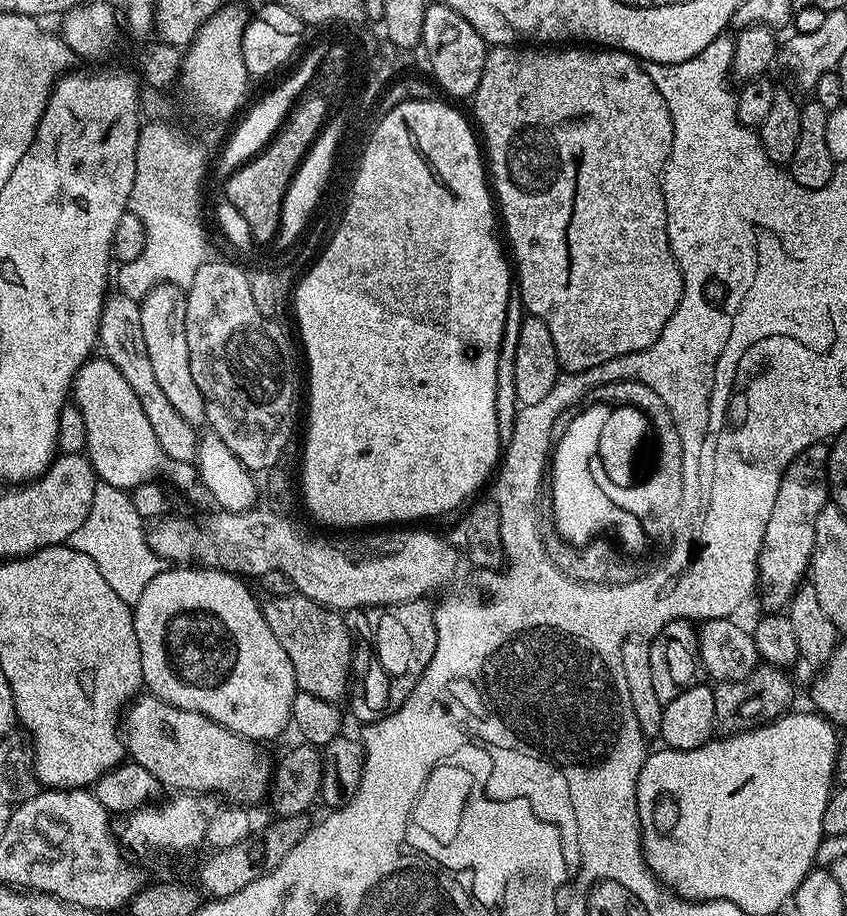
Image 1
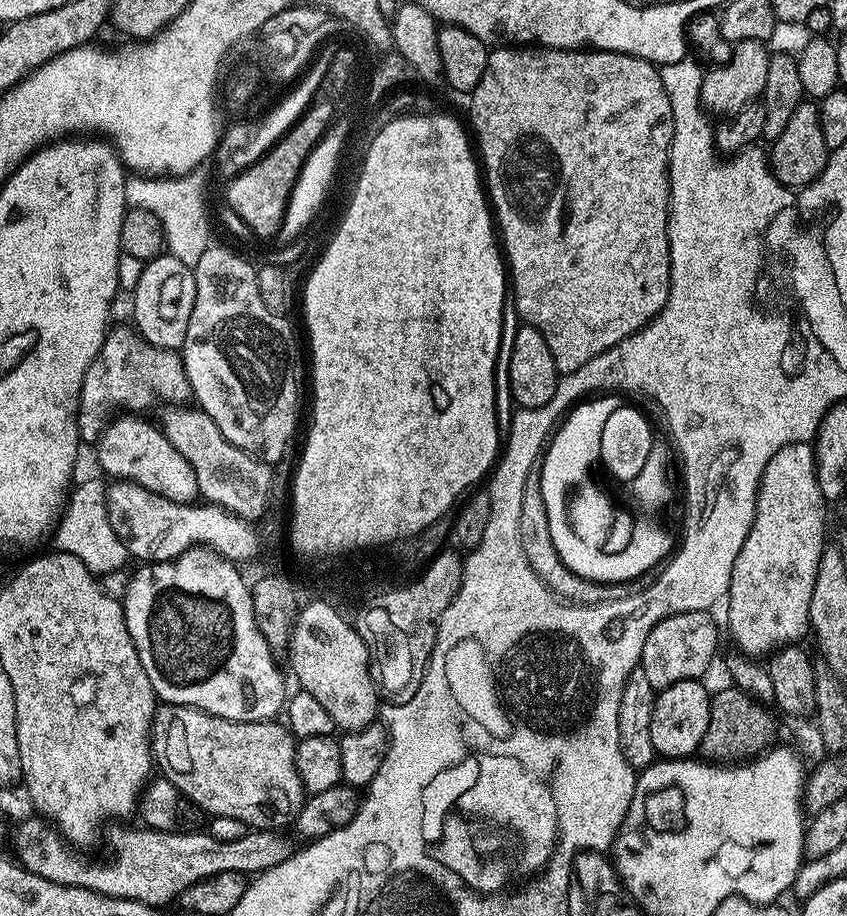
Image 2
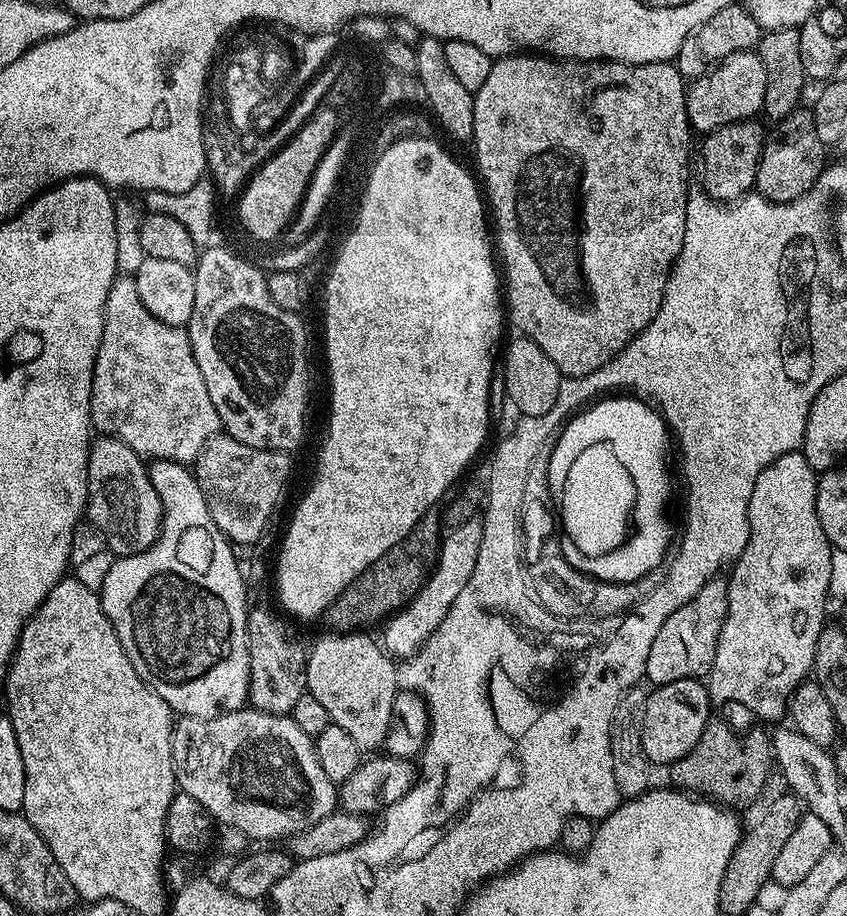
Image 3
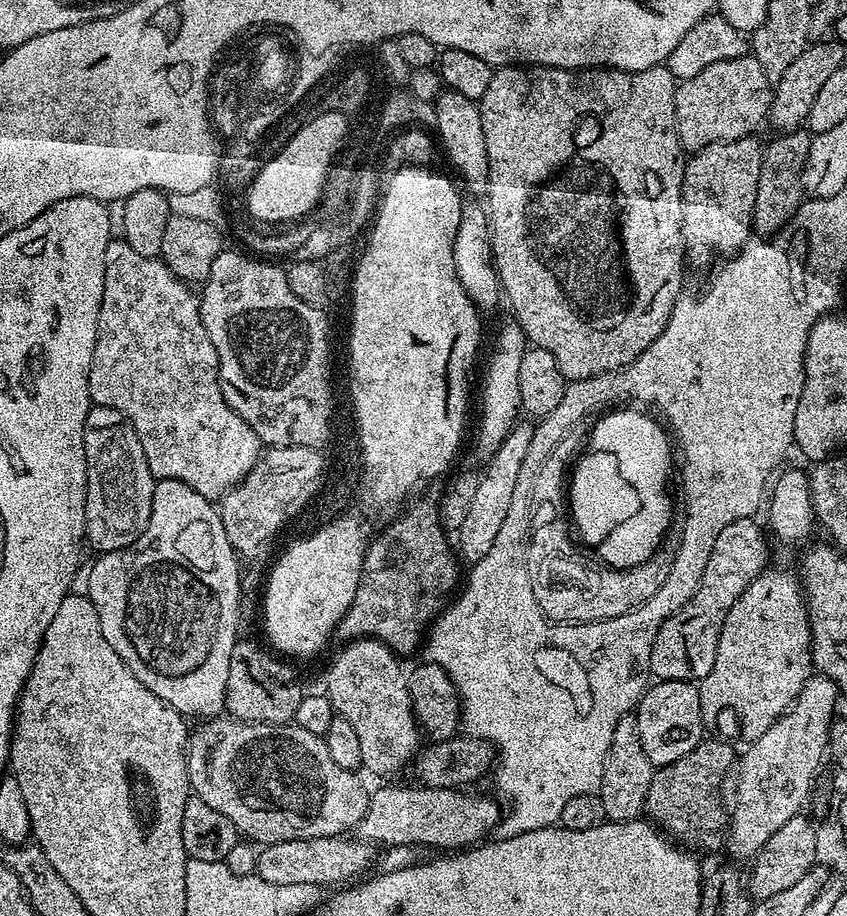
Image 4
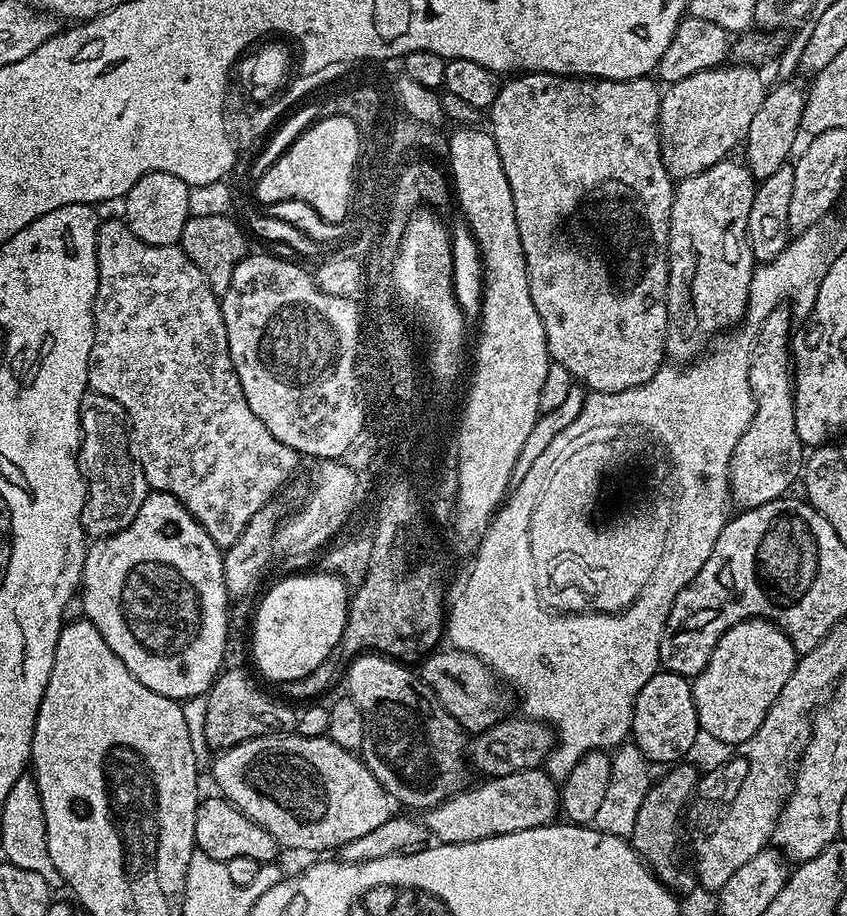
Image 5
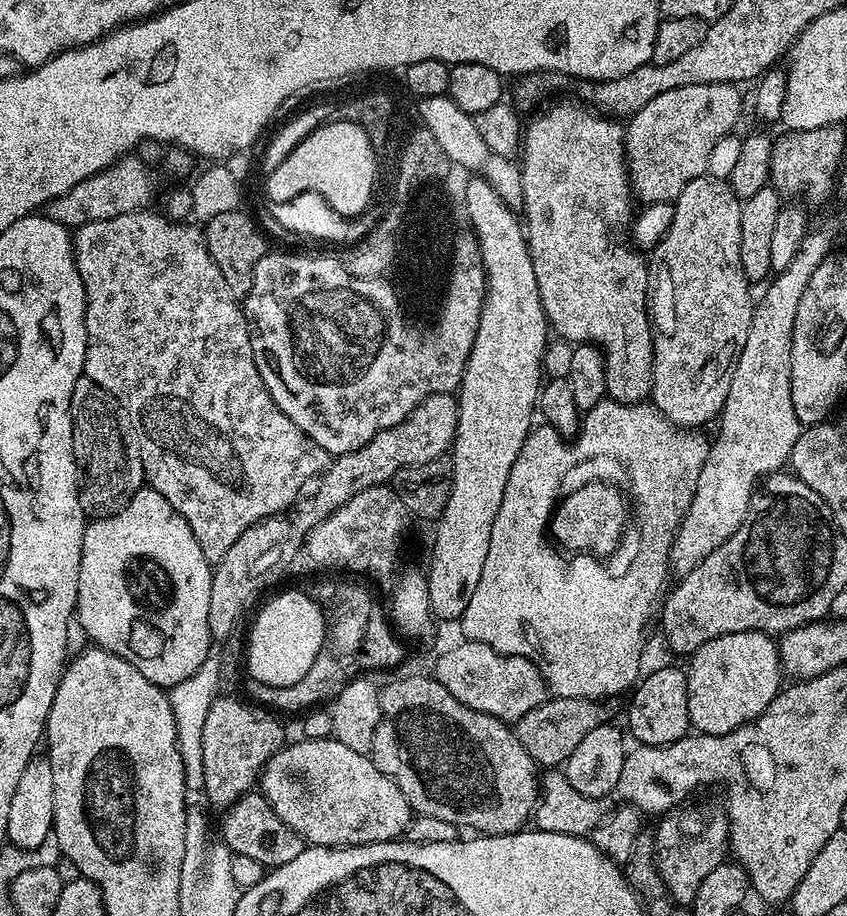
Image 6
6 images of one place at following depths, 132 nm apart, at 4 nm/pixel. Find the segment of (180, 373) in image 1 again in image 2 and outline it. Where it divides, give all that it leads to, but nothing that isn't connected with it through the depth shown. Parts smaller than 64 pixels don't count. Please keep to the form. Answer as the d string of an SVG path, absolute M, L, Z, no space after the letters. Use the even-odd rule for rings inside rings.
M161 254L143 265L136 289L132 292L132 316L140 337L159 348L180 350L184 347L186 326L190 326L190 314L194 310L196 277L189 265L178 262L170 254Z

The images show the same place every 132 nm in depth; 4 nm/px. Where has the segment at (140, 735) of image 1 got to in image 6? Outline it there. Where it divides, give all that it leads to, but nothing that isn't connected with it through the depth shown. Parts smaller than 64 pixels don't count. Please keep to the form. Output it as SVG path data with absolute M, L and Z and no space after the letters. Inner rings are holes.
M300 738L297 740L297 744L289 743L281 748L280 751L275 752L268 759L267 764L264 766L264 771L258 777L258 791L260 795L264 796L266 802L270 804L274 814L278 814L278 818L282 822L286 822L286 826L290 826L290 830L294 830L309 845L317 848L353 848L359 844L381 844L387 840L403 837L407 833L408 824L412 821L414 813L406 802L402 790L398 790L398 786L394 786L394 782L390 782L390 778L386 778L386 774L382 774L376 769L371 758L358 750L349 750L347 746L342 746L342 742L338 742L334 738L326 740L305 740Z

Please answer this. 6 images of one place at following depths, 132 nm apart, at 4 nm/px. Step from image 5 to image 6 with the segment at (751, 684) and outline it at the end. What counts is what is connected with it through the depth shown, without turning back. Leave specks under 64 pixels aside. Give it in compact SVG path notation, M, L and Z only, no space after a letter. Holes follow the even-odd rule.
M735 632L722 634L706 642L697 652L691 653L692 660L686 667L688 677L688 723L697 733L706 736L730 734L758 718L770 702L774 702L782 687L782 669L780 666L780 649L777 641L766 632Z

